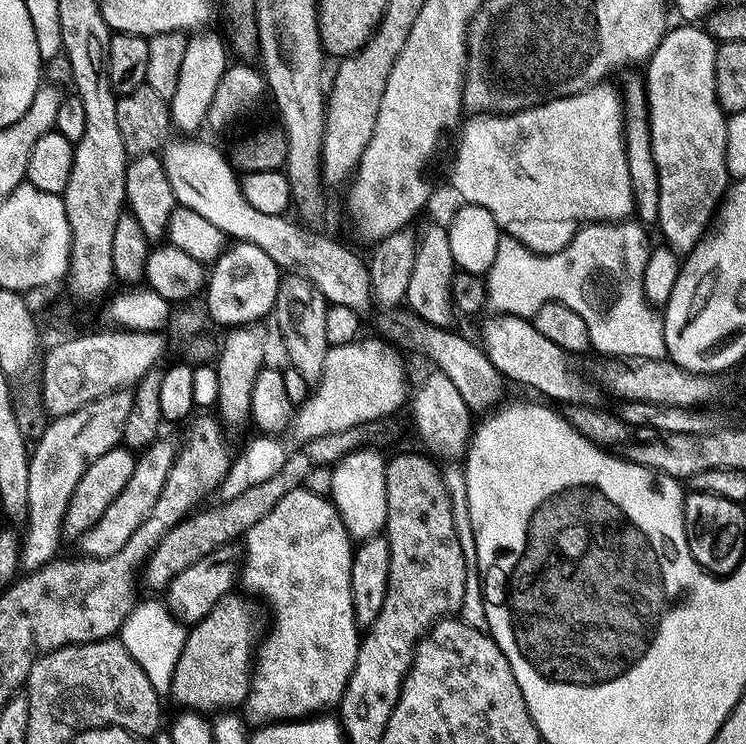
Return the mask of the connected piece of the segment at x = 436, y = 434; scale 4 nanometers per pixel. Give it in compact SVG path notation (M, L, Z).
M439 370L430 372L432 373L421 382L420 389L411 393L412 420L416 423L417 434L429 448L429 453L434 452L432 454L435 457L441 456L444 462L456 462L467 453L474 431L474 413L464 404L446 374Z

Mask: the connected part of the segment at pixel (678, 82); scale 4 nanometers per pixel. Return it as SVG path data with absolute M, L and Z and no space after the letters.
M684 22L665 31L654 54L646 61L650 146L654 150L654 166L658 166L658 229L664 235L663 243L677 254L691 252L696 243L704 239L720 201L730 187L726 162L728 116L716 97L719 60L717 41L707 29Z

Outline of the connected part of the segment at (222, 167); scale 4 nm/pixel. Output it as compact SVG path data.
M175 138L169 139L162 149L162 159L166 176L176 203L181 208L195 210L202 214L209 222L214 222L218 230L222 230L225 237L236 242L259 246L264 242L264 218L262 210L254 210L250 202L240 189L240 180L234 171L229 157L224 156L212 144L207 144L200 138Z

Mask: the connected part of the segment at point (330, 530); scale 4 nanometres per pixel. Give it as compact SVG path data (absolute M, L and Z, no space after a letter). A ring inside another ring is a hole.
M305 488L290 490L290 494L286 494L286 498L282 498L282 502L278 502L278 506L274 506L274 510L270 510L270 514L266 514L266 518L262 518L262 522L258 522L255 526L250 526L250 530L242 537L243 544L242 567L238 577L239 583L242 585L242 588L244 584L245 590L243 589L243 591L245 593L253 592L254 595L261 596L268 603L269 610L272 611L272 629L269 630L268 637L264 641L262 641L263 639L259 641L258 647L254 652L252 685L248 690L246 701L249 722L252 723L252 726L291 722L312 718L317 714L323 713L325 710L335 709L346 690L346 682L354 670L354 662L358 658L358 650L360 649L362 639L361 629L357 628L356 619L354 618L354 602L350 598L350 566L352 565L354 541L348 535L336 505L332 503L328 496L310 494L310 490Z

